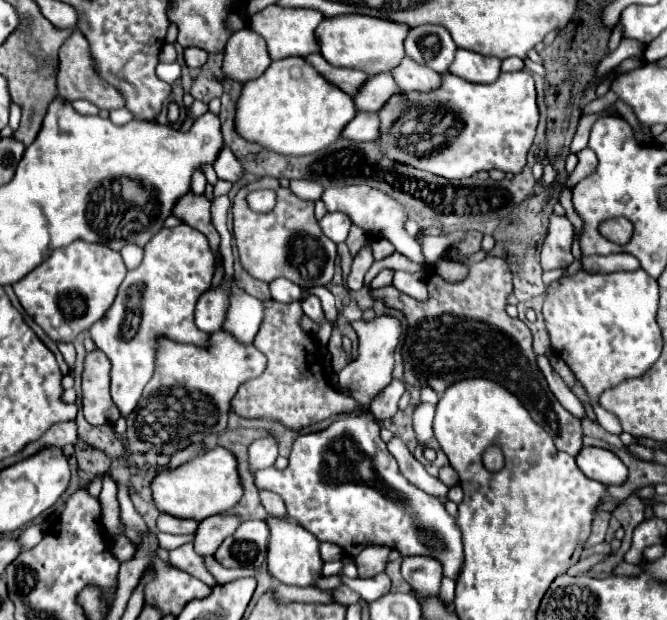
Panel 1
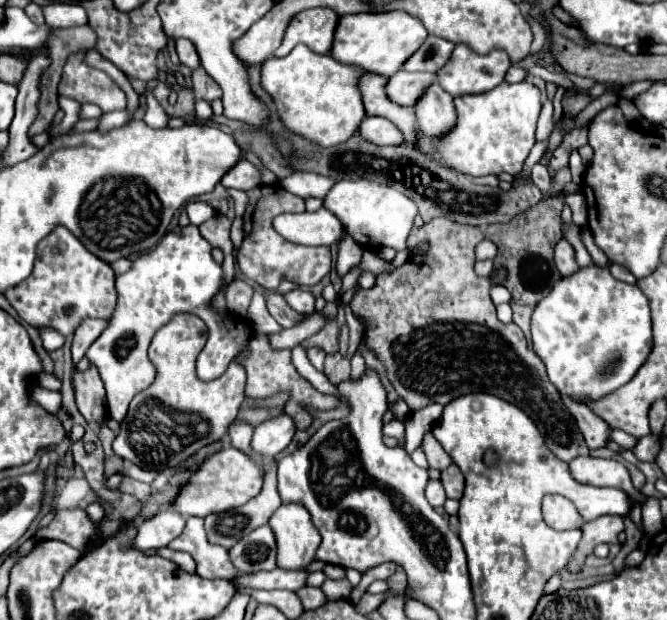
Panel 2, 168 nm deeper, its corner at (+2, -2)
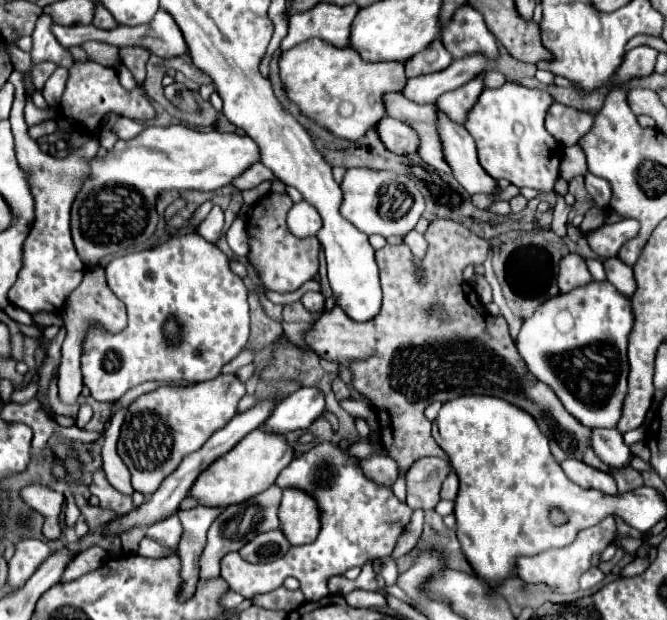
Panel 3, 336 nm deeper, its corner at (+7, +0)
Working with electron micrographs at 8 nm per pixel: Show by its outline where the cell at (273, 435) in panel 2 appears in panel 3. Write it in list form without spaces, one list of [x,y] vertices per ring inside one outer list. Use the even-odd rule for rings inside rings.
[[[299,388],[295,394],[279,402],[259,430],[269,434],[287,434],[307,430],[325,408],[323,394],[317,388]]]

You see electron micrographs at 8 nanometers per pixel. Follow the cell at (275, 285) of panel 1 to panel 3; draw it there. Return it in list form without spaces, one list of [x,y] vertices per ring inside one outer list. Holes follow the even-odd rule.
[[[307,292],[307,294],[303,294],[303,298],[301,298],[301,304],[303,304],[309,312],[321,312],[321,310],[323,310],[323,302],[325,302],[325,298],[323,298],[321,292]]]

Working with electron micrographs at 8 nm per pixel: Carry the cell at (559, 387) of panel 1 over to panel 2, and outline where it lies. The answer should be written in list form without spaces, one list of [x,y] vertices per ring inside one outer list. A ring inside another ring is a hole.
[[[562,396],[562,400],[564,400],[566,408],[570,410],[570,414],[574,416],[578,428],[582,430],[588,448],[592,448],[592,450],[604,448],[610,440],[610,426],[602,418],[598,418],[588,406],[582,406],[582,404],[574,402],[572,398],[566,398],[566,396]]]

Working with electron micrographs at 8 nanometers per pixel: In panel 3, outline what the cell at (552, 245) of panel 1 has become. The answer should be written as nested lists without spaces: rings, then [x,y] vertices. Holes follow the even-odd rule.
[[[579,254],[563,256],[563,260],[559,262],[559,278],[557,278],[561,292],[569,292],[569,288],[589,284],[589,280],[591,274],[587,270],[585,260]]]

